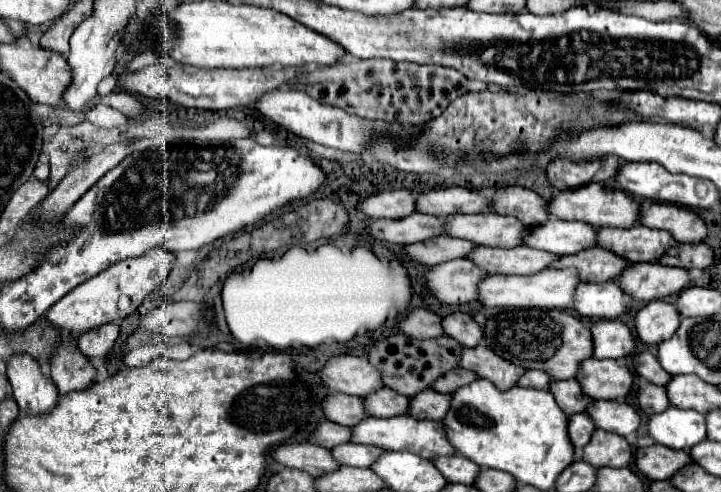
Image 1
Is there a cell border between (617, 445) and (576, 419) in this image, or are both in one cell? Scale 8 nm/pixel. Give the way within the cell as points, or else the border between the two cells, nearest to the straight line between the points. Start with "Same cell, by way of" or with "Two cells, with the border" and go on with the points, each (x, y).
Two cells, with the border (580, 452), (589, 443), (589, 440), (591, 439), (591, 434), (593, 434), (593, 432), (596, 429)

